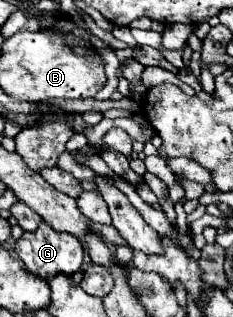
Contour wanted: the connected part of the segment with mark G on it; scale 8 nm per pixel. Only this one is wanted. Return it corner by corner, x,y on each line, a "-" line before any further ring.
44,221
40,227
32,233
22,233
22,237
16,241
16,253
24,261
26,269
30,273
36,273
40,277
56,277
56,275
72,275
80,269
84,259
84,247
76,237
70,237
70,233
58,233

